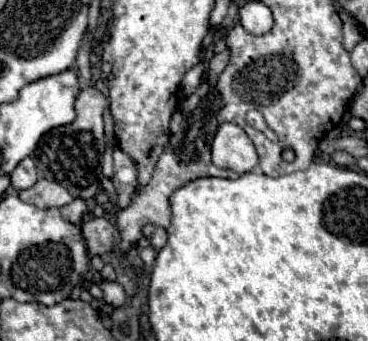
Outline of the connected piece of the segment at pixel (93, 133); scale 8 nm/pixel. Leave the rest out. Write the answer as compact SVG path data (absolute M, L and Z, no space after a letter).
M95 87L83 89L75 101L77 119L69 125L61 125L51 129L39 139L37 149L31 159L35 161L41 177L49 181L57 181L63 185L73 197L91 199L97 195L101 181L101 161L105 153L105 133L103 133L103 111L107 107L107 99Z

